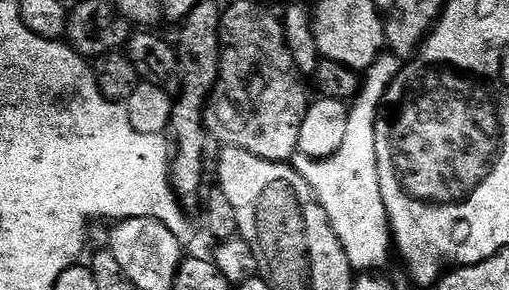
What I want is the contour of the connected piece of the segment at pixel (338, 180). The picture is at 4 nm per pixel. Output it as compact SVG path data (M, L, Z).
M390 52L380 54L375 65L366 71L362 79L359 93L350 103L347 115L349 116L349 128L345 128L345 144L331 158L310 158L299 154L297 169L308 187L313 191L314 197L323 206L323 211L329 216L333 232L337 232L337 240L345 248L345 252L351 261L351 268L356 272L375 272L387 262L387 257L393 254L393 235L387 221L387 209L385 200L381 196L381 180L377 172L377 120L379 119L379 107L383 105L383 97L387 95L393 79L399 75L401 69L400 59Z

